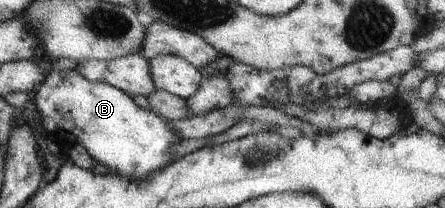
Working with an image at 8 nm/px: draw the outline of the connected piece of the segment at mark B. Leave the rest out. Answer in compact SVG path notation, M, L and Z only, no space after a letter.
M54 70L44 78L40 86L30 93L31 108L40 114L42 126L46 130L47 138L57 141L80 144L84 147L95 163L104 165L114 176L128 176L132 180L150 178L152 172L160 172L174 162L172 146L178 144L182 138L172 132L170 121L152 110L138 106L132 97L104 82L90 82L78 70Z

